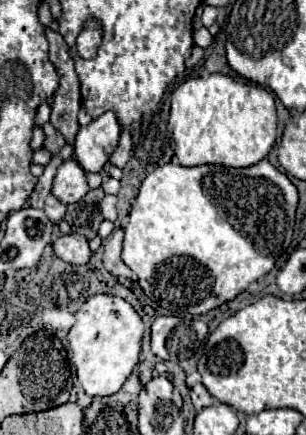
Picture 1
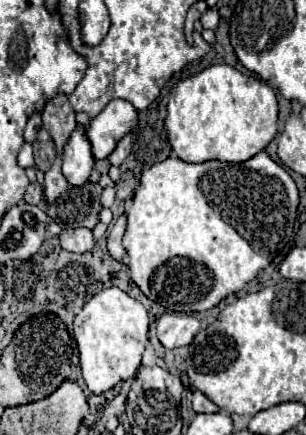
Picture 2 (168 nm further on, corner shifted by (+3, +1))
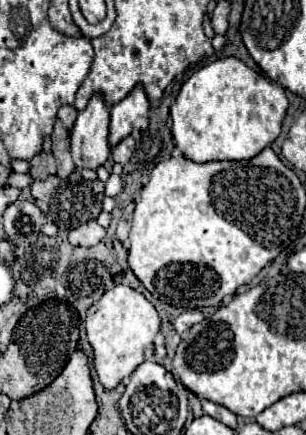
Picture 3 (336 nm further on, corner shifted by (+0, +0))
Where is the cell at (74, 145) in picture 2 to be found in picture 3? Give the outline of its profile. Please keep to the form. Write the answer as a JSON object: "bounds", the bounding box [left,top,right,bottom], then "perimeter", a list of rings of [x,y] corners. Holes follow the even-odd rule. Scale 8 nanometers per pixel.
{"bounds":[70,96,110,170],"perimeter":[[[94,96],[86,110],[78,112],[70,134],[70,150],[76,170],[96,170],[110,156],[108,146],[108,122],[110,108],[104,106],[100,96]]]}

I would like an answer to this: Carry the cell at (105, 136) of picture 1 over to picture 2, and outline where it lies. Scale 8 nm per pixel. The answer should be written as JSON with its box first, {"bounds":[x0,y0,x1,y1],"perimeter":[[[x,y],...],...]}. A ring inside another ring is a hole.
{"bounds":[87,99,137,159],"perimeter":[[[113,99],[87,127],[95,159],[105,159],[115,149],[119,139],[137,123],[137,109],[125,99]]]}

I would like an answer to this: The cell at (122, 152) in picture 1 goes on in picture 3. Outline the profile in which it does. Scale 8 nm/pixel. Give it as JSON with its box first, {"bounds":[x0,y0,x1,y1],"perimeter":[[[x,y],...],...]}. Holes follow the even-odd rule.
{"bounds":[112,136,135,164],"perimeter":[[[132,136],[124,138],[116,148],[112,148],[112,158],[118,164],[126,164],[135,151],[135,140]]]}

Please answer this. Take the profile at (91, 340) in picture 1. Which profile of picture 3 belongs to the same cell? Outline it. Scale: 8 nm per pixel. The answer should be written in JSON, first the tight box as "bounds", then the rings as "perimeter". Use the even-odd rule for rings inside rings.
{"bounds":[86,284,160,390],"perimeter":[[[118,284],[94,302],[86,312],[86,336],[94,350],[94,368],[100,384],[106,390],[116,388],[142,362],[152,360],[154,336],[160,330],[160,316],[156,308],[130,286]]]}

